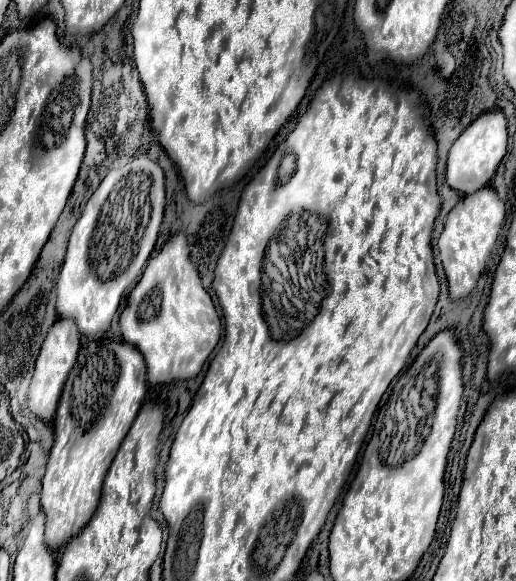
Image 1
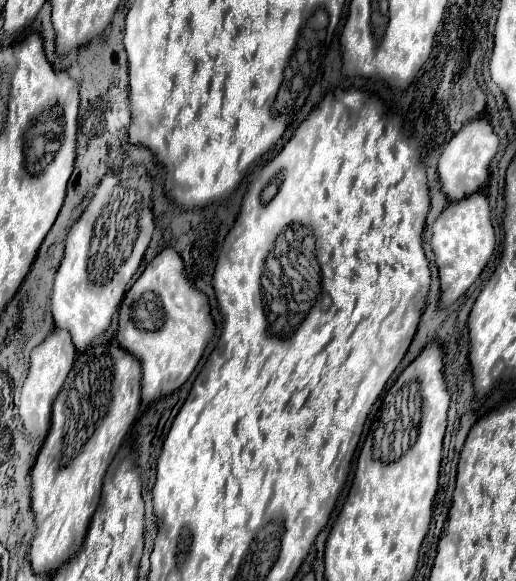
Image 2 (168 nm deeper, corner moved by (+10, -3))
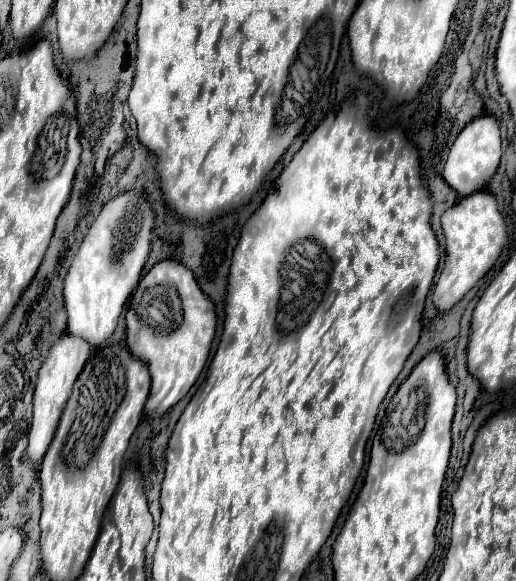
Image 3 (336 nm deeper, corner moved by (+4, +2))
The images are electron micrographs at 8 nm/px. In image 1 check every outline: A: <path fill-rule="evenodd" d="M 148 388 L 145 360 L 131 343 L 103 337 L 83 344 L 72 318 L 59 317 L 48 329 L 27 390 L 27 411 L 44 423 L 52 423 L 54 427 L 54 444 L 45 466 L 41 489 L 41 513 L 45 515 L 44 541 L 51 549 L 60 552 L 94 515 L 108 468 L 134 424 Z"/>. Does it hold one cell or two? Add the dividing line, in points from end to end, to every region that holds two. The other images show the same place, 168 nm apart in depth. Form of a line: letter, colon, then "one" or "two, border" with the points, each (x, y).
A: two, border (82, 343), (59, 394), (52, 422)

